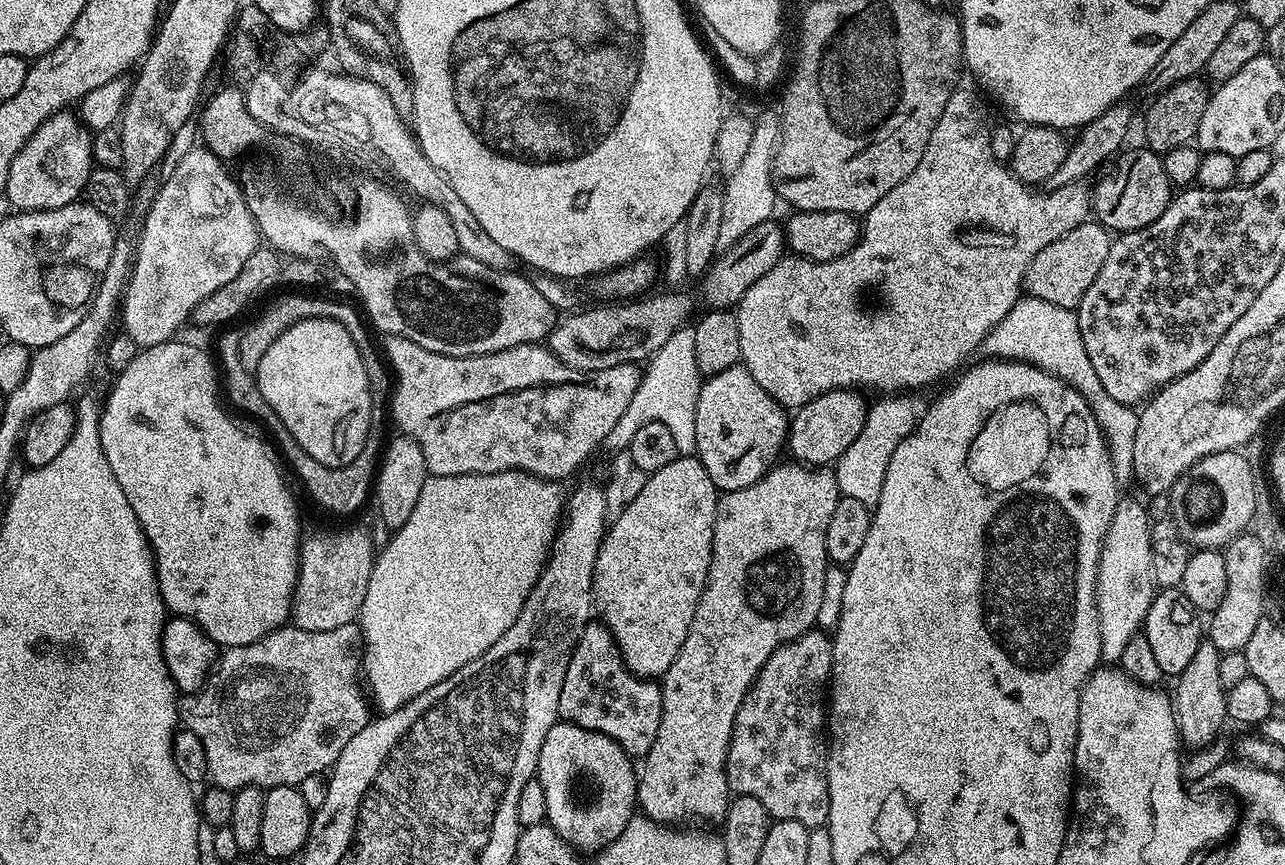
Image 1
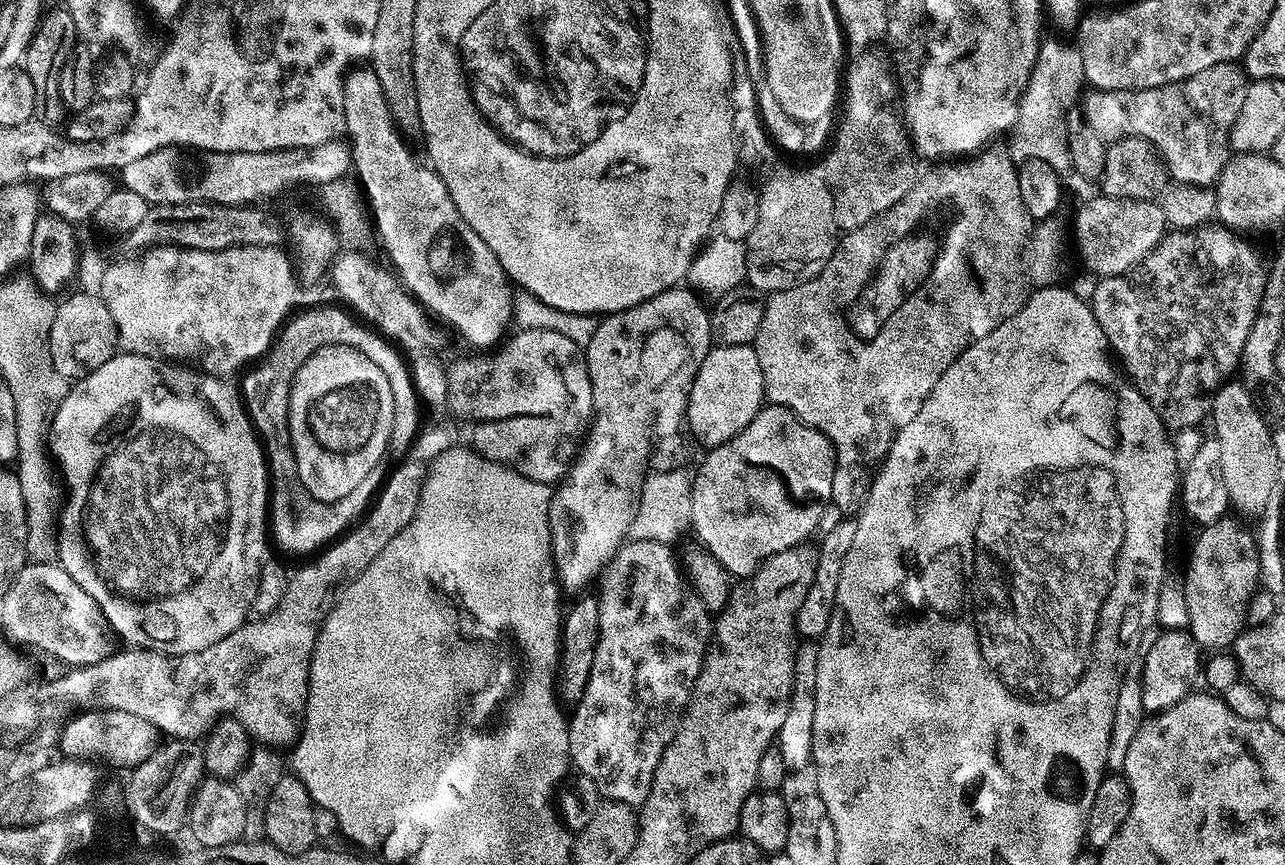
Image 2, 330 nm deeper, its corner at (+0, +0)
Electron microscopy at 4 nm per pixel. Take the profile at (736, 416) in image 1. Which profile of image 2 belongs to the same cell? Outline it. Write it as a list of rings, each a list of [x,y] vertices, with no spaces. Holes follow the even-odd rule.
[[[752,344],[713,346],[706,354],[688,395],[686,428],[692,431],[691,439],[705,444],[705,449],[717,448],[733,440],[760,413],[765,400],[762,366],[758,366],[755,347]]]

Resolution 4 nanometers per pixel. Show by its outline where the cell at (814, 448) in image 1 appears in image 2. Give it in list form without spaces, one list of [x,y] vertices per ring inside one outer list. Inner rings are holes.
[[[768,404],[761,407],[760,413],[733,440],[729,440],[728,443],[720,444],[717,448],[711,449],[707,455],[708,457],[701,462],[700,469],[697,470],[696,474],[694,473],[694,479],[691,481],[692,517],[690,528],[696,531],[702,547],[728,571],[729,577],[747,578],[752,576],[758,571],[764,561],[782,550],[795,548],[796,545],[805,543],[809,539],[808,535],[812,531],[815,533],[819,529],[822,510],[829,507],[832,499],[832,483],[836,473],[836,451],[830,442],[830,438],[826,438],[826,434],[822,434],[816,428],[811,428],[809,424],[804,424],[789,408],[783,408],[777,404]]]

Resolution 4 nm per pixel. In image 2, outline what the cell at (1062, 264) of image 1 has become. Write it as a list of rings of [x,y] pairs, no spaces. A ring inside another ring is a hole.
[[[1097,194],[1076,212],[1076,248],[1081,262],[1096,278],[1131,272],[1165,235],[1164,212],[1159,203],[1151,200],[1121,200],[1118,196]]]

